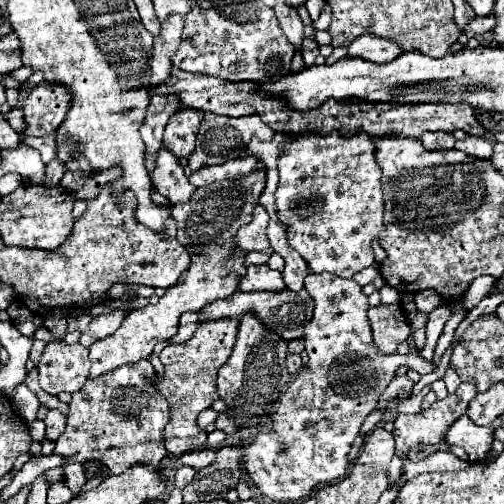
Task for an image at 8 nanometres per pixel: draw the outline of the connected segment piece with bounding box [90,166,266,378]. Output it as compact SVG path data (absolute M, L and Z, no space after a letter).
M258 168L254 174L248 174L240 180L216 182L206 188L198 188L188 204L178 204L172 208L172 218L176 220L178 242L182 246L190 246L190 268L182 284L172 286L160 298L156 306L148 304L144 308L130 310L124 318L124 324L108 338L96 340L90 346L90 378L98 378L100 374L114 370L124 364L134 364L142 358L148 358L158 342L172 338L178 332L178 320L184 312L198 312L206 308L210 302L218 298L226 298L234 294L240 286L240 280L246 274L246 268L234 272L234 264L242 264L240 258L230 258L232 236L238 228L246 226L252 218L254 204L258 202L266 184L266 168Z

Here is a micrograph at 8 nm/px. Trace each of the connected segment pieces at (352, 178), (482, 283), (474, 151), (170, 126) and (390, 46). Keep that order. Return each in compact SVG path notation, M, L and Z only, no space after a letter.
M292 134L282 144L278 156L280 184L276 190L276 214L278 220L288 226L286 238L308 264L312 272L334 272L340 278L352 278L356 272L374 264L372 240L386 228L384 224L384 194L382 194L382 170L374 158L374 144L368 134Z
M490 276L476 278L468 291L464 294L463 303L467 311L475 308L478 303L486 297L493 285L493 278Z
M470 138L464 142L458 140L456 148L462 152L468 152L474 158L488 158L490 160L490 156L492 156L492 142L482 140L482 138Z
M180 108L170 116L164 130L164 146L172 150L178 158L188 158L194 152L194 140L198 136L204 110Z
M360 36L348 46L350 58L366 58L372 62L390 62L394 60L402 48L390 40L378 36Z

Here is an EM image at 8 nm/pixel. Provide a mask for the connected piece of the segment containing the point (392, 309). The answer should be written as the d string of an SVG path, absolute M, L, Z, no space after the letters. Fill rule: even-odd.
M380 304L368 308L374 344L384 354L396 354L398 344L410 338L410 326L400 304Z

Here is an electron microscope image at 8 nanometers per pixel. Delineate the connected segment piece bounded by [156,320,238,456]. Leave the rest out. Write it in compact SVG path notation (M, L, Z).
M214 320L202 322L194 336L184 344L166 346L160 352L160 360L164 364L164 374L156 376L156 388L170 402L170 422L164 428L164 446L170 454L186 454L190 450L206 448L206 432L196 426L196 416L200 410L210 408L214 400L218 400L216 392L216 374L226 364L238 334L236 320Z

